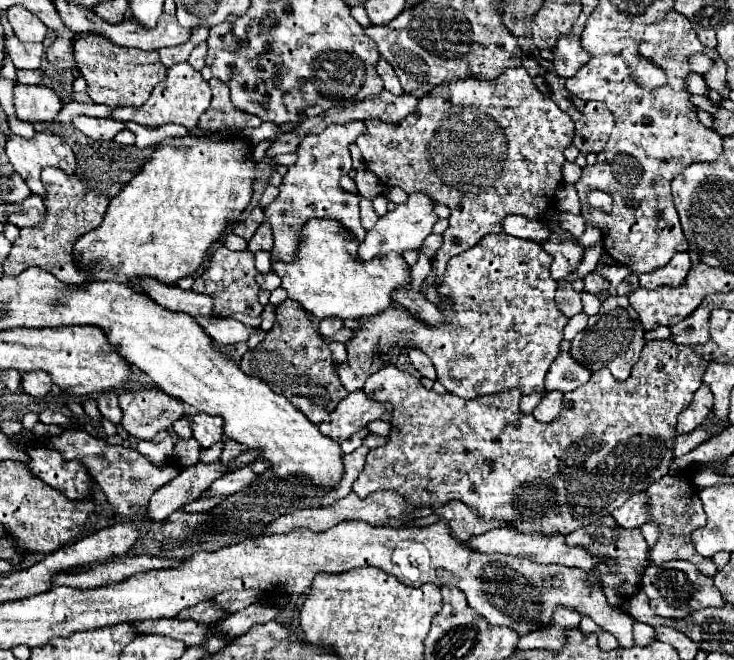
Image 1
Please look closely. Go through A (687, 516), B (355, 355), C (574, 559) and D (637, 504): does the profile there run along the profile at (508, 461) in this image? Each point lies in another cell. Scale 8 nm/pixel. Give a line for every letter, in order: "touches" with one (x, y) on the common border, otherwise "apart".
A: touches (656, 481)
B: touches (377, 400)
C: touches (530, 533)
D: touches (626, 500)

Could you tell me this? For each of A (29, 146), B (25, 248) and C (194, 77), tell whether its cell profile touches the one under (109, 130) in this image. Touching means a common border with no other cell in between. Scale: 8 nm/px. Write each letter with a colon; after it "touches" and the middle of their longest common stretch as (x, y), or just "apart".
A: apart
B: touches (92, 138)
C: touches (102, 117)

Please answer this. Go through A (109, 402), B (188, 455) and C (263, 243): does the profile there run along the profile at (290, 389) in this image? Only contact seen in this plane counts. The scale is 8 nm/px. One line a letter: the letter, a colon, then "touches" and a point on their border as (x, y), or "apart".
A: apart
B: apart
C: apart

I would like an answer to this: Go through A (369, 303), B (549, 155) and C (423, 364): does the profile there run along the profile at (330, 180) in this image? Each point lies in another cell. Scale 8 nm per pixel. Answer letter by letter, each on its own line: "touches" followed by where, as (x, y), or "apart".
A: touches (303, 238)
B: touches (362, 134)
C: apart

